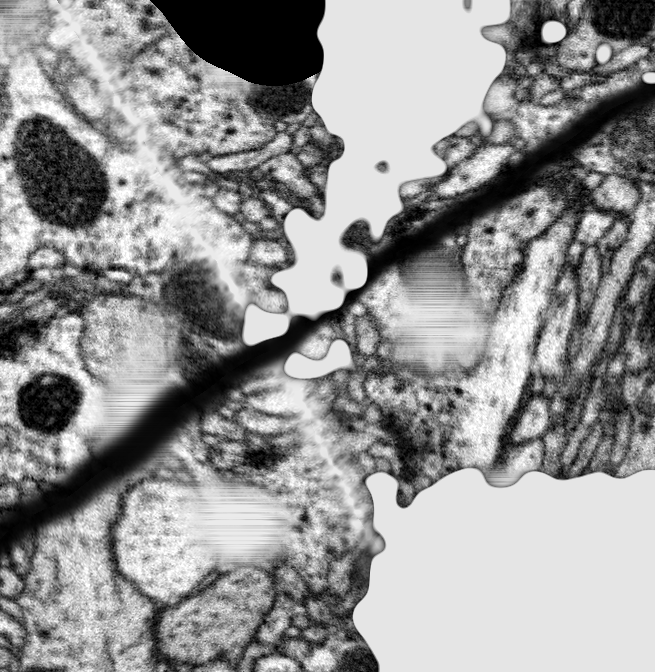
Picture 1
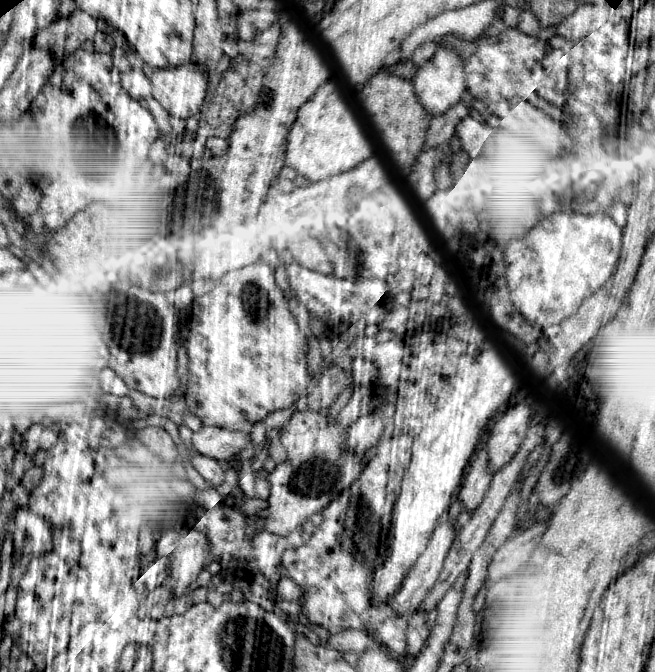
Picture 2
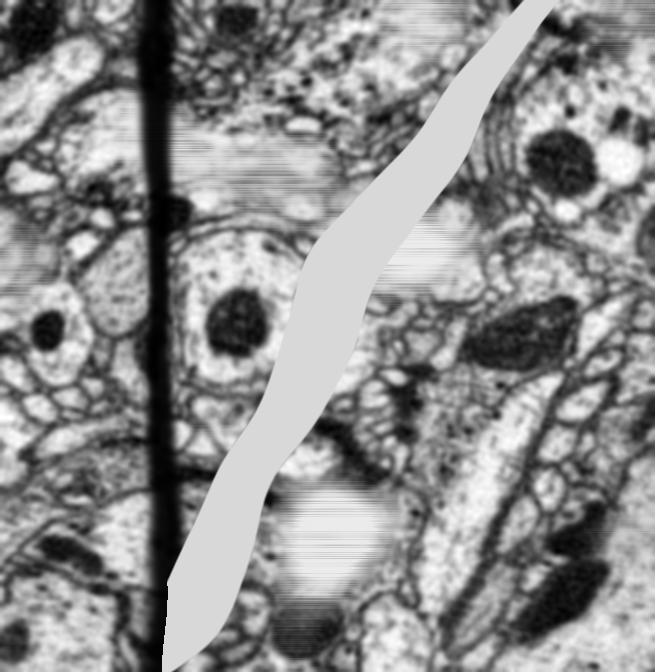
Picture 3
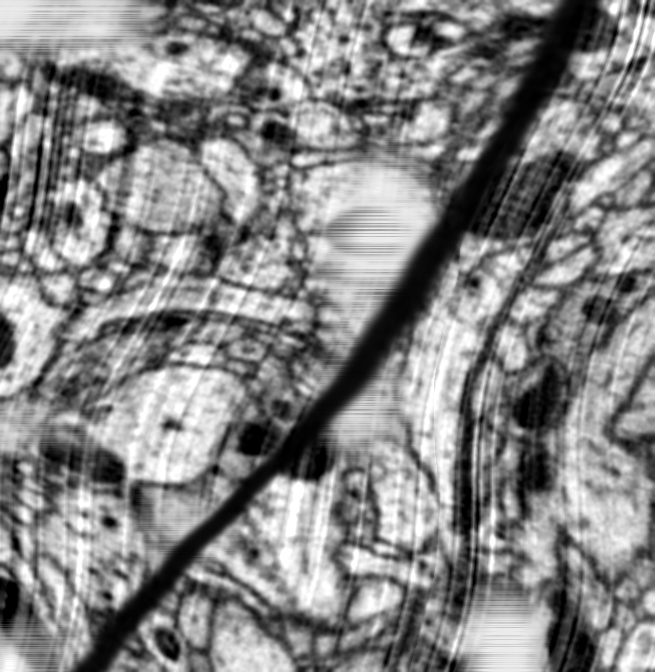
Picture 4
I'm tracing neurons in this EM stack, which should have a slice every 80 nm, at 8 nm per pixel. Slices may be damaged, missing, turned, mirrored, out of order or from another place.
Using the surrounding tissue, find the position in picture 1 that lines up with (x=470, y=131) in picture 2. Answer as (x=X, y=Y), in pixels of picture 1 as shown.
(x=276, y=670)

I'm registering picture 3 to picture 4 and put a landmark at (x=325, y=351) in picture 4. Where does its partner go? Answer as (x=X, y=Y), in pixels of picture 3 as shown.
(x=202, y=470)

